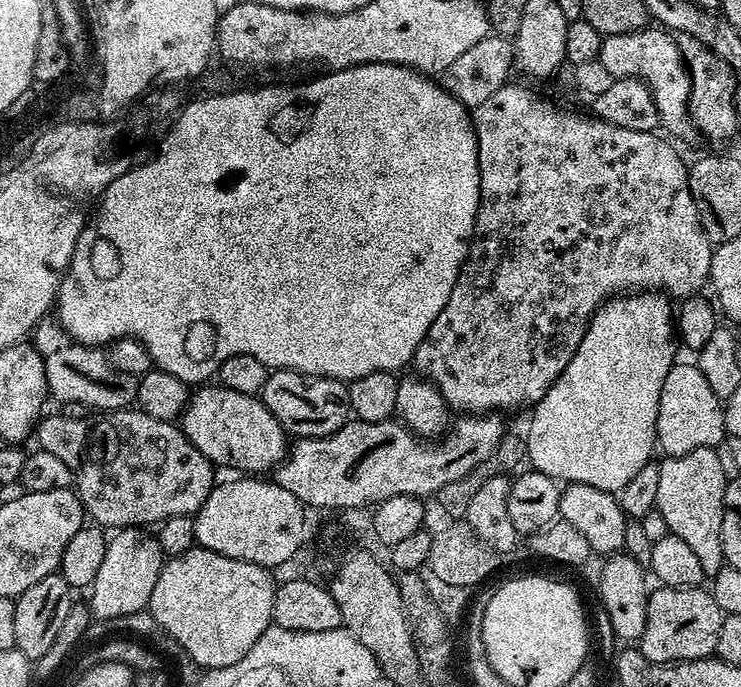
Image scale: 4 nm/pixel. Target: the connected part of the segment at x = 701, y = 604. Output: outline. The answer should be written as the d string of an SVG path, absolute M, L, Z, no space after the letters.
M665 588L649 591L646 626L638 641L638 651L655 664L674 664L686 660L707 660L718 646L718 626L724 616L711 591L698 588Z

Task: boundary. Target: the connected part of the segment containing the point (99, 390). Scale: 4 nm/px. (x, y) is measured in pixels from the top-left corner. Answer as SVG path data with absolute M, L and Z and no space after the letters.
M41 322L36 325L34 347L44 357L46 382L53 401L60 400L61 405L82 402L90 410L99 410L101 413L128 410L136 404L137 377L116 372L112 368L112 363L108 361L107 355L99 347L79 344L60 327L59 323L48 323Z

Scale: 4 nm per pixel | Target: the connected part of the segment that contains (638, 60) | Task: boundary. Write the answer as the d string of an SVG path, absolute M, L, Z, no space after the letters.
M649 26L640 29L639 32L627 32L626 34L614 34L606 36L600 42L599 60L606 70L610 70L613 78L623 78L632 76L635 80L640 80L645 87L652 92L652 98L656 103L656 109L660 115L660 124L665 133L673 132L676 136L693 135L694 125L691 116L688 114L688 95L692 89L692 77L686 67L686 56L680 53L680 48L676 45L677 37L671 31L660 26Z

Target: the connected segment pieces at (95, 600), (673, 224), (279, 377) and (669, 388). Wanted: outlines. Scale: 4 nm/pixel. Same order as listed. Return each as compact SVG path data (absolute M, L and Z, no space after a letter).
M119 529L109 539L101 569L98 570L90 589L88 605L91 615L96 620L108 620L145 609L158 580L158 574L164 568L165 559L155 535L147 529Z
M514 82L504 83L486 102L471 109L470 119L476 131L480 171L480 201L476 211L476 225L468 246L468 256L454 282L454 290L450 290L450 298L446 306L442 306L442 314L434 318L434 326L430 326L426 338L412 355L415 371L423 379L430 381L442 394L449 409L456 411L457 408L457 413L500 414L511 408L520 408L523 404L534 406L538 403L562 374L562 370L566 370L570 358L574 358L588 324L592 321L592 313L605 300L617 294L632 294L637 290L667 294L672 298L687 298L697 295L703 289L700 287L709 283L713 245L708 243L702 230L696 203L690 194L689 165L686 160L684 164L683 158L676 153L675 146L667 144L663 135L626 130L622 126L614 126L605 120L588 116L555 108L550 101L542 100L526 88L518 88Z
M287 370L273 371L264 387L262 399L264 405L270 410L270 414L274 414L274 418L278 418L278 422L284 427L285 433L292 438L329 436L339 430L343 424L347 424L350 419L348 384L342 380L331 380L328 376L306 376L303 372Z
M673 363L666 382L662 382L662 398L658 398L656 419L656 442L665 457L690 454L699 448L719 449L725 443L724 404L710 390L702 370L695 363Z

